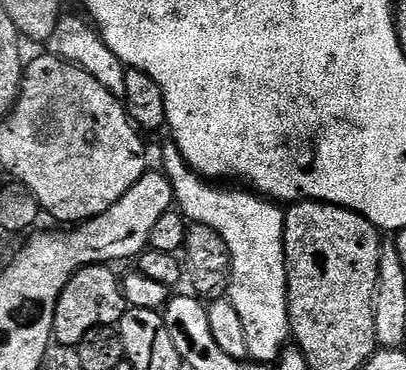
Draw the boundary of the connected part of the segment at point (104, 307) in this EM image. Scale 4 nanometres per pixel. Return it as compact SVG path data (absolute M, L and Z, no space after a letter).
M111 265L83 266L66 284L62 296L56 301L52 336L57 343L68 348L75 346L90 332L99 326L115 327L122 320L125 310L129 309L124 298L121 279Z

